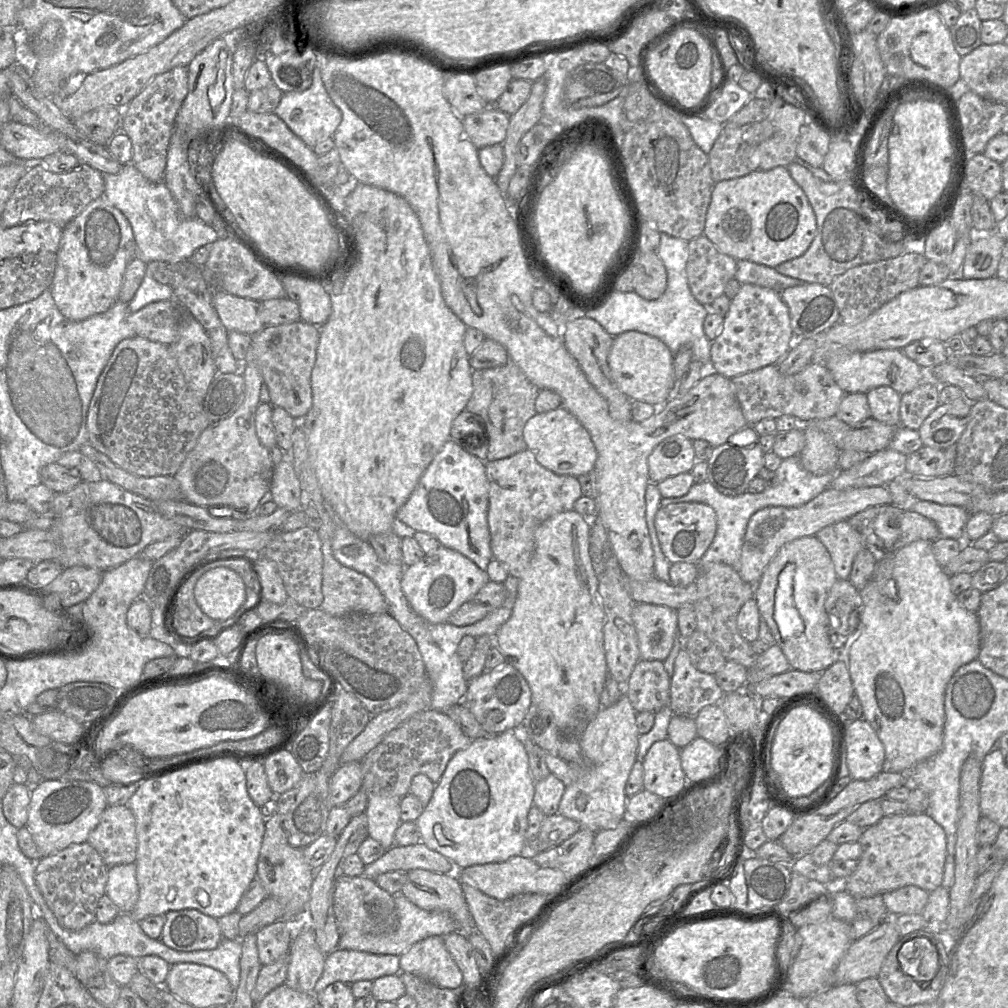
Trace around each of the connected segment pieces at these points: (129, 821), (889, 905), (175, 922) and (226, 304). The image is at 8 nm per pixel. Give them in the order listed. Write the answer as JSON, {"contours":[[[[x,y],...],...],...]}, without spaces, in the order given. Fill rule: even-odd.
{"contours":[[[[126,805],[108,806],[102,813],[97,826],[90,832],[86,842],[99,853],[109,868],[135,863],[138,839],[134,814]]],[[[907,885],[897,890],[882,894],[888,915],[920,914],[928,901],[929,892]]],[[[196,909],[169,911],[160,938],[166,946],[183,952],[215,949],[222,939],[218,921]]],[[[213,290],[212,303],[228,332],[254,335],[264,327],[260,317],[261,303],[257,300],[235,296],[223,290]]]]}

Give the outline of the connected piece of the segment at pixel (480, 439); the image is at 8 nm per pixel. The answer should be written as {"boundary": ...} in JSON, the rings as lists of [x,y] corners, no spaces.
{"boundary":[[[468,411],[461,412],[453,421],[451,440],[482,461],[488,454],[488,439],[483,420]]]}

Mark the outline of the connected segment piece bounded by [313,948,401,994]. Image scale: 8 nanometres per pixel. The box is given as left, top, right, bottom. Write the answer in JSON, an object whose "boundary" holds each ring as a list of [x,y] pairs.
{"boundary":[[[337,948],[326,956],[323,973],[313,992],[318,994],[335,982],[352,985],[357,981],[374,981],[382,976],[397,975],[401,972],[399,962],[400,956],[397,955]]]}

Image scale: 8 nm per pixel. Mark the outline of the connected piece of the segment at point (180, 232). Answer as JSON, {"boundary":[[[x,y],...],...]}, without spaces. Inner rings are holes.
{"boundary":[[[132,163],[124,164],[121,171],[116,174],[104,174],[104,182],[103,197],[112,206],[119,209],[130,222],[138,249],[138,257],[143,259],[146,264],[154,260],[177,263],[191,259],[196,249],[212,244],[219,239],[211,225],[204,223],[198,217],[186,218],[180,213],[164,181],[154,183],[147,180]]]}

